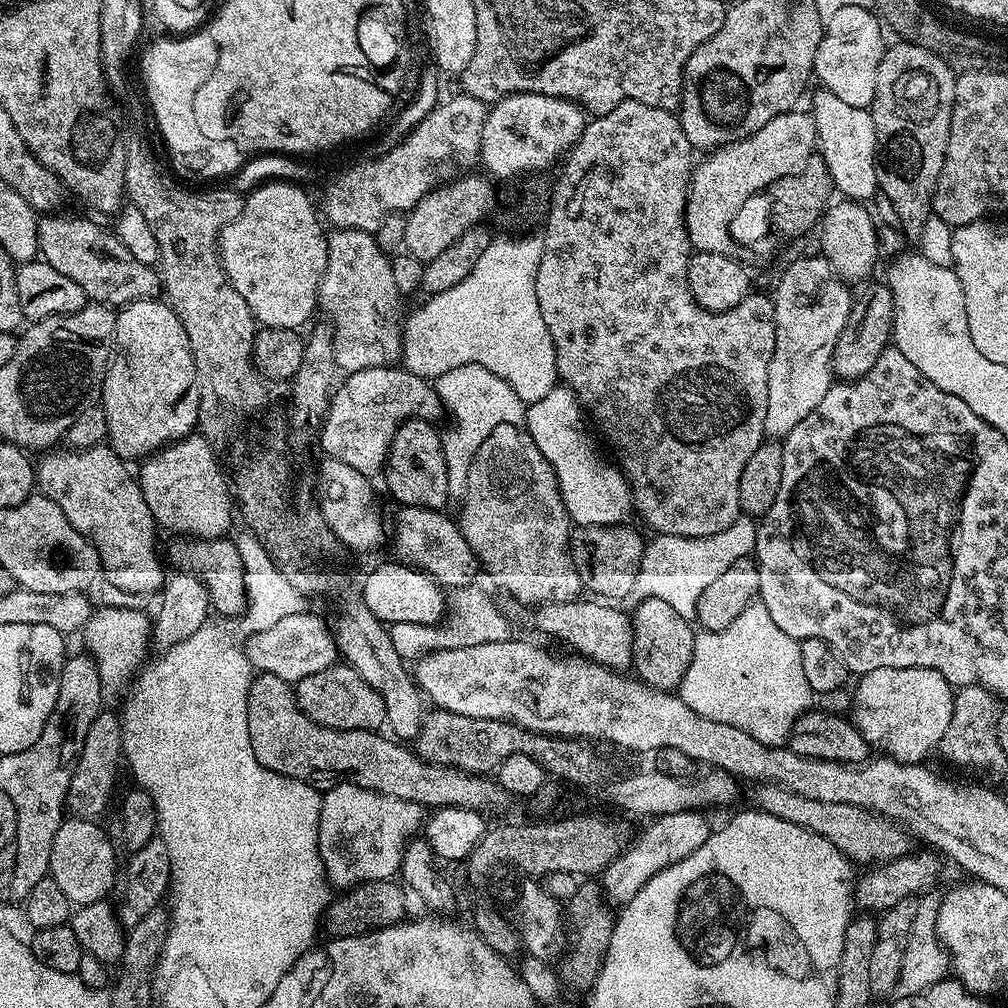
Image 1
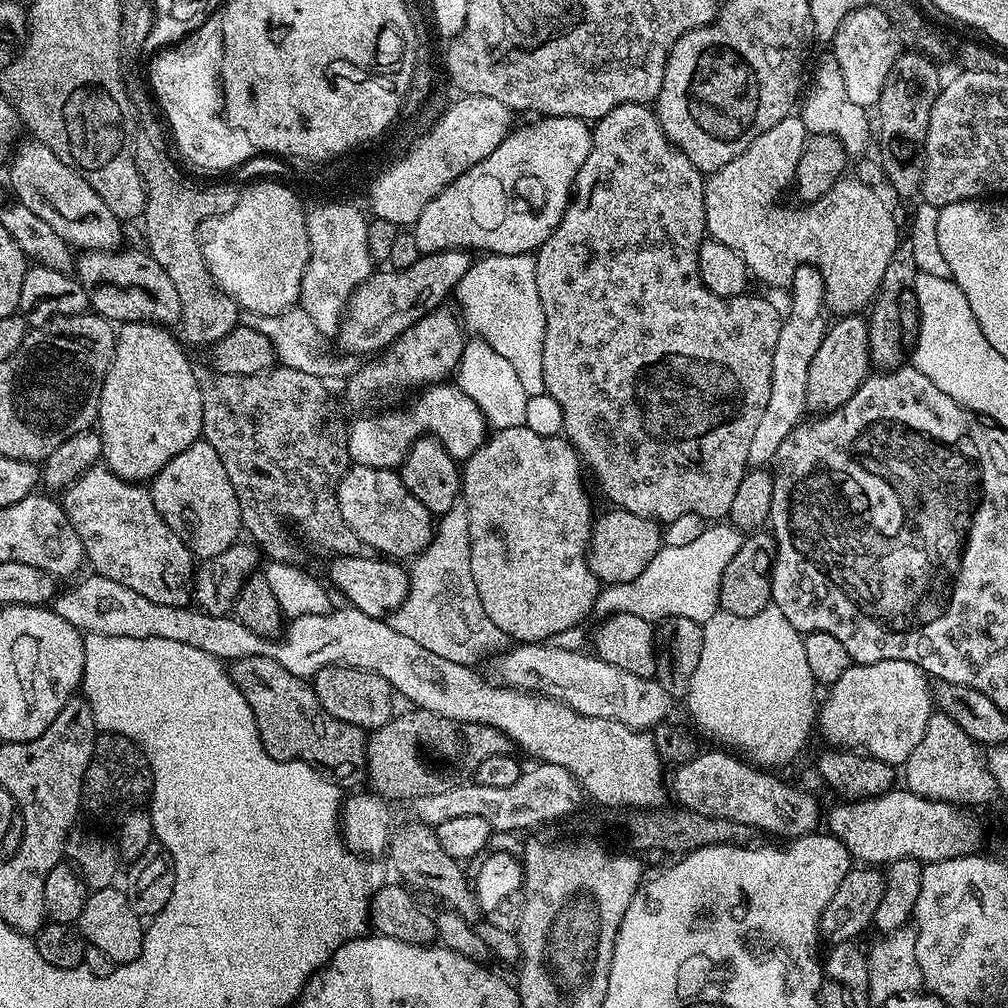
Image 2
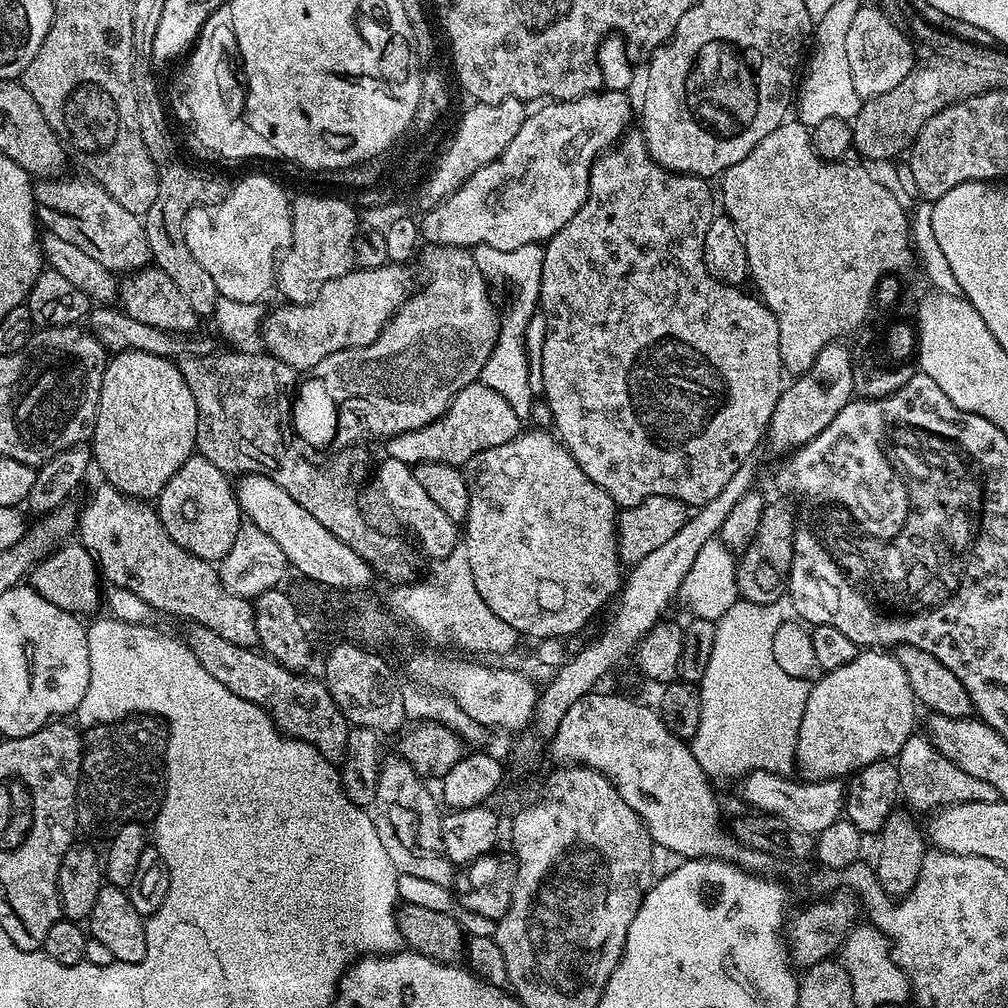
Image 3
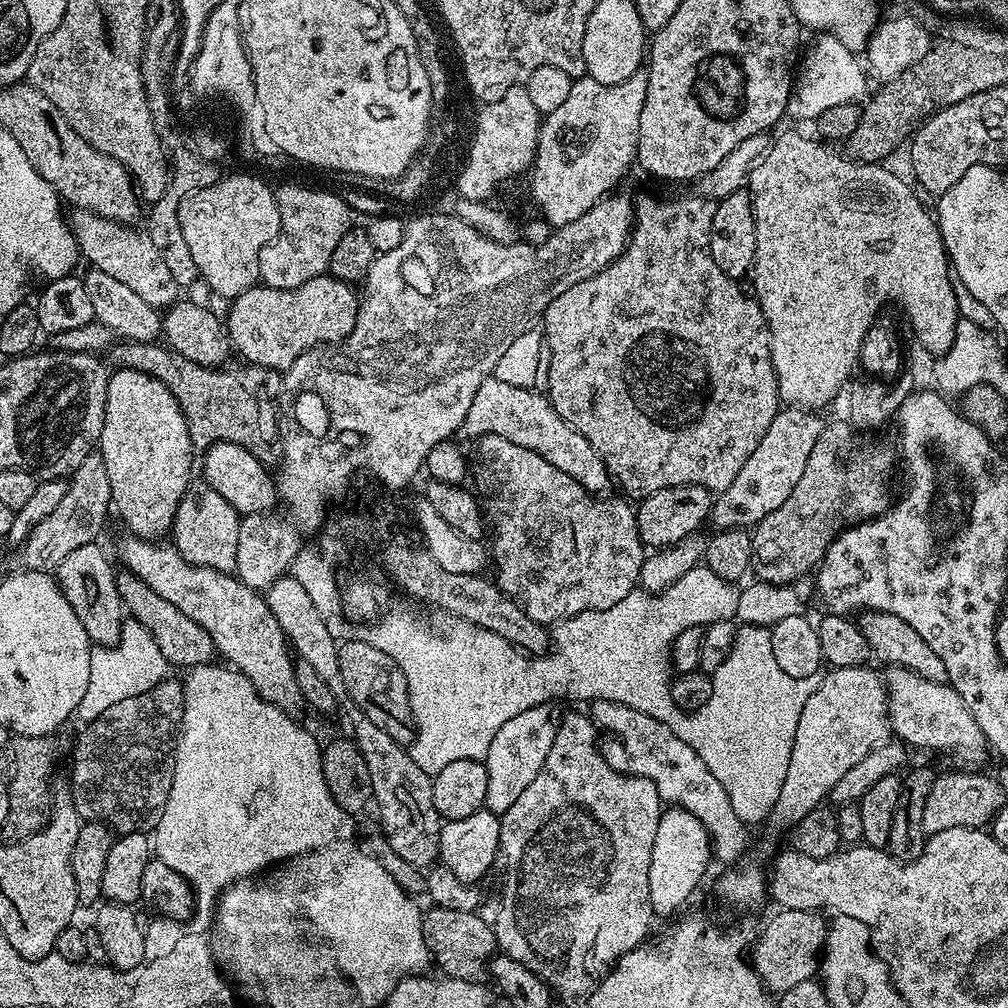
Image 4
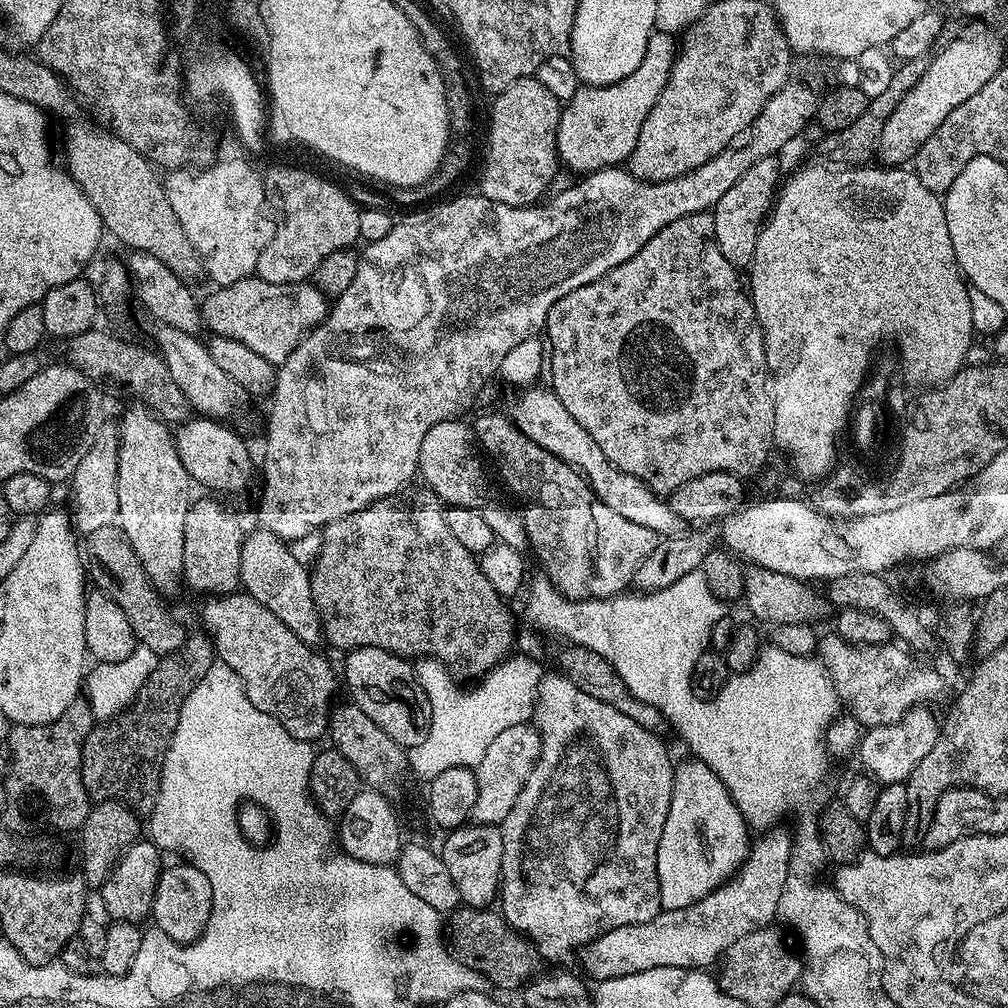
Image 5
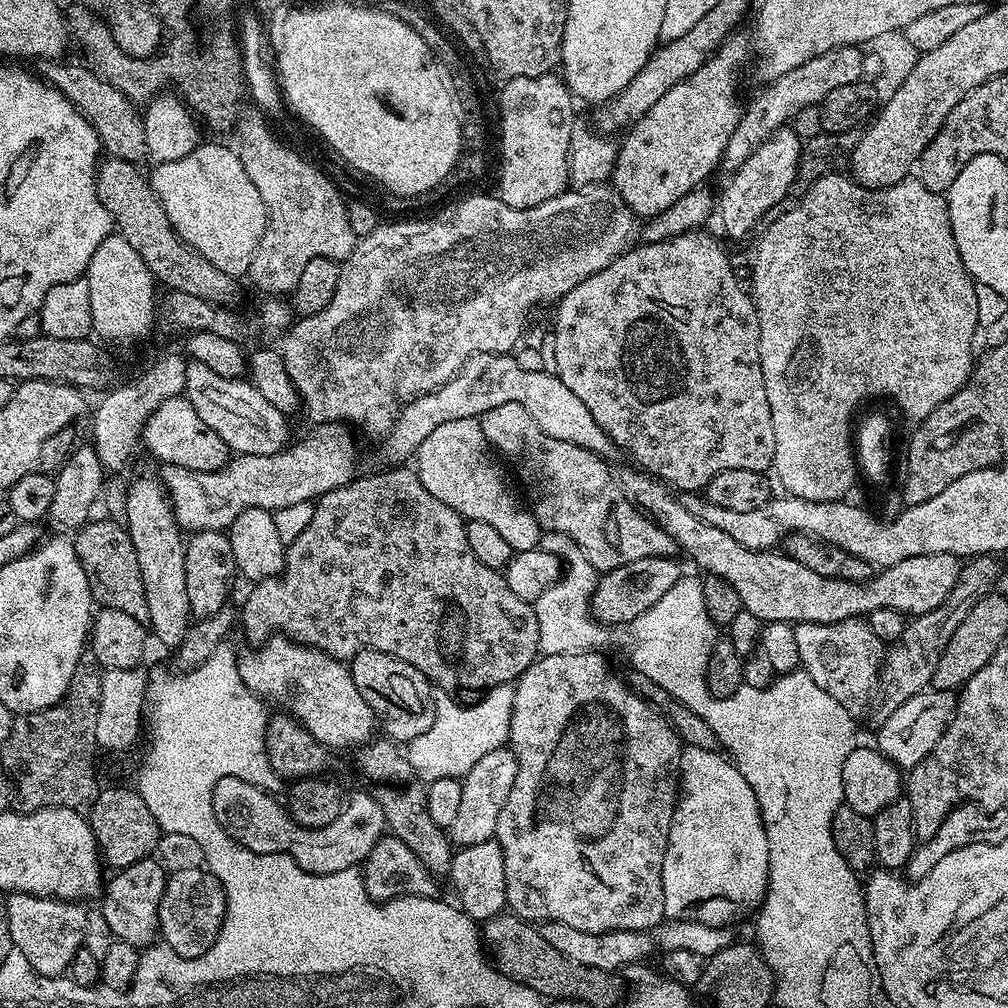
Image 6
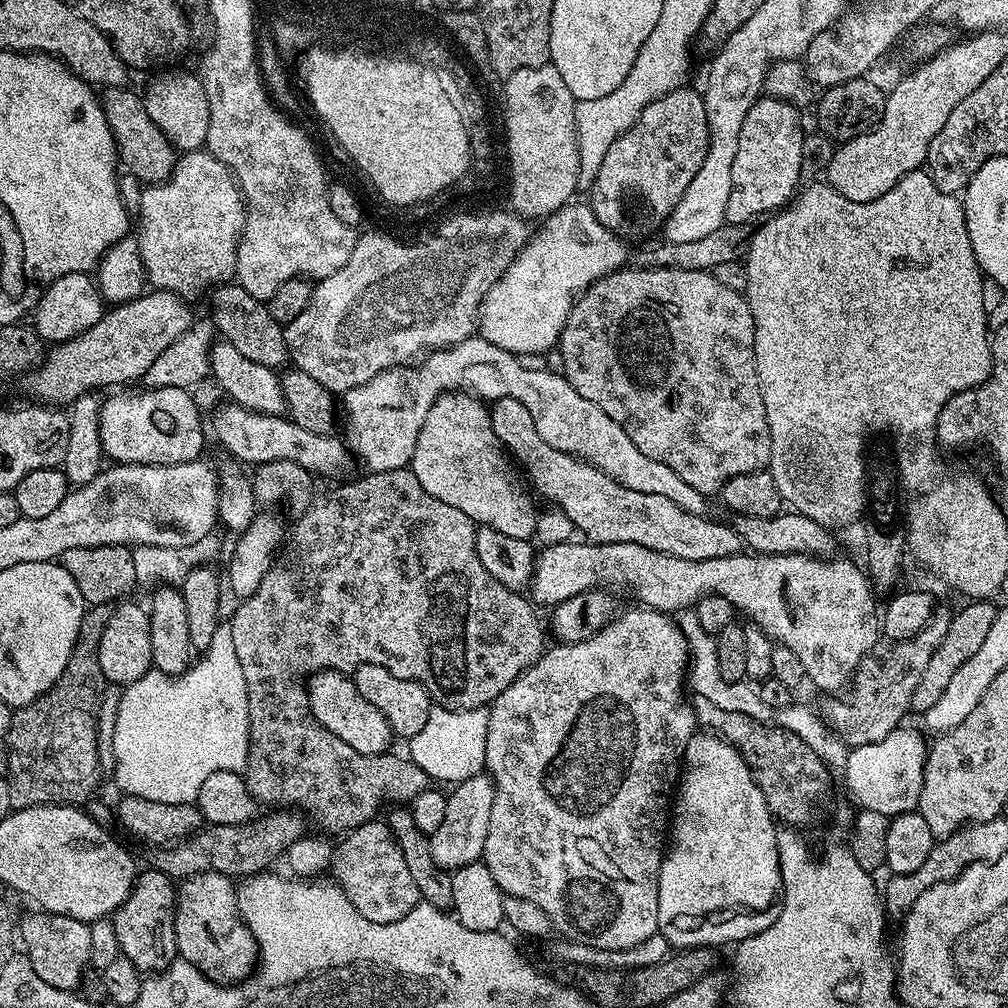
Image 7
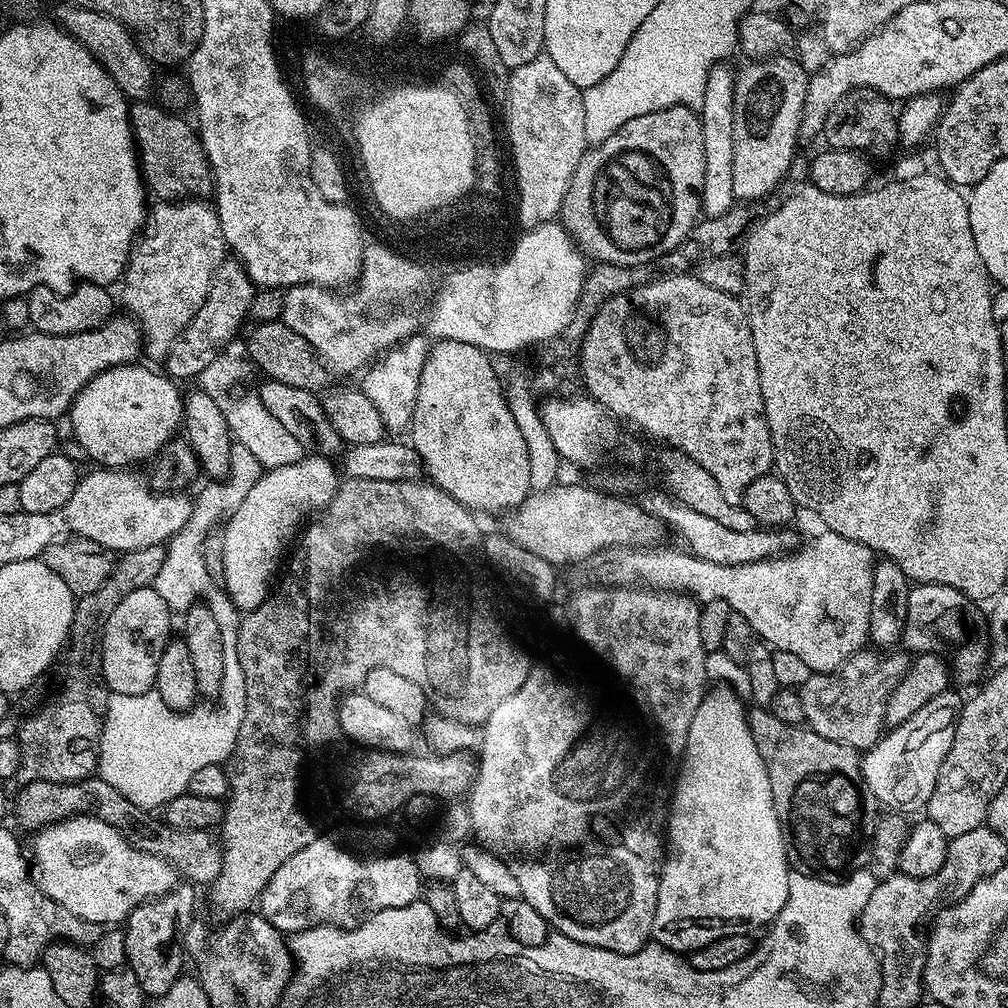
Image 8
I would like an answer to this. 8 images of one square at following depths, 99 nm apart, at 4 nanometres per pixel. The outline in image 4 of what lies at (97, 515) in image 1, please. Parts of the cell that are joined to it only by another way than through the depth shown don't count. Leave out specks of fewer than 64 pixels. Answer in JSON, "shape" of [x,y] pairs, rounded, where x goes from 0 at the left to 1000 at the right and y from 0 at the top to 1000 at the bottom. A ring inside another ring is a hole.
{"shape":[[[124,531],[119,540],[119,556],[153,589],[159,589],[177,601],[185,613],[192,613],[212,637],[215,648],[223,651],[233,666],[240,668],[261,694],[282,706],[294,708],[304,695],[294,676],[294,655],[288,646],[287,634],[266,604],[263,592],[244,581],[233,570],[207,563],[194,563],[170,539],[143,536],[140,532]]]}

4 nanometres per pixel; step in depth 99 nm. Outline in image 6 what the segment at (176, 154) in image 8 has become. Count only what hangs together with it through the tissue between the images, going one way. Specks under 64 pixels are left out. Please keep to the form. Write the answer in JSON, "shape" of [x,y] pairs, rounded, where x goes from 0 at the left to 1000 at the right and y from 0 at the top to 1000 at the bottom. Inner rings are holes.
{"shape":[[[45,60],[39,65],[39,74],[53,87],[58,88],[80,113],[93,125],[102,150],[117,159],[139,161],[144,158],[142,118],[136,104],[131,102],[109,81],[105,81],[91,70],[90,66],[79,63],[63,63],[60,60]]]}

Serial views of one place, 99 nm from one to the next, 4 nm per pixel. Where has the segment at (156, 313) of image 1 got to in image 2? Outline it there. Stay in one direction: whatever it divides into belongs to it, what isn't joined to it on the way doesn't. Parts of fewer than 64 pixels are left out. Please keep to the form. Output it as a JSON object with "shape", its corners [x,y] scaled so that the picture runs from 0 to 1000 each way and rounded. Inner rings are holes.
{"shape":[[[123,319],[118,322],[115,329],[115,346],[113,347],[113,355],[111,361],[107,365],[107,370],[103,376],[101,383],[101,391],[99,392],[99,412],[97,414],[97,428],[99,438],[101,438],[101,456],[105,463],[115,472],[120,472],[123,476],[132,478],[147,478],[151,473],[156,472],[161,466],[161,462],[165,462],[165,458],[169,458],[169,454],[173,454],[177,450],[181,450],[181,446],[185,446],[192,438],[199,436],[202,420],[200,419],[200,411],[202,410],[202,390],[200,381],[194,378],[194,369],[190,366],[190,361],[187,358],[187,353],[183,350],[179,343],[180,338],[170,333],[166,324],[158,321],[149,321],[146,319]]]}

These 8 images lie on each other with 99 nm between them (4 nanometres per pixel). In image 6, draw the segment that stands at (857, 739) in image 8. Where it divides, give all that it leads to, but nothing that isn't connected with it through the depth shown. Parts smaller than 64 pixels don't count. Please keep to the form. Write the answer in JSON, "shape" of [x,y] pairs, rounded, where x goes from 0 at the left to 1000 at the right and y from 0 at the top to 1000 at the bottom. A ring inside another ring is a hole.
{"shape":[[[988,550],[963,553],[953,563],[950,577],[946,577],[946,585],[942,585],[938,597],[935,597],[935,601],[919,609],[900,616],[892,636],[878,646],[877,658],[871,672],[872,686],[877,686],[877,694],[881,697],[882,703],[887,703],[895,696],[899,696],[899,692],[907,692],[907,688],[918,686],[924,680],[927,665],[931,665],[931,653],[935,653],[935,645],[938,645],[946,625],[950,625],[950,621],[958,614],[958,609],[966,605],[966,597],[989,586],[988,578],[996,567],[992,556],[993,553]]]}

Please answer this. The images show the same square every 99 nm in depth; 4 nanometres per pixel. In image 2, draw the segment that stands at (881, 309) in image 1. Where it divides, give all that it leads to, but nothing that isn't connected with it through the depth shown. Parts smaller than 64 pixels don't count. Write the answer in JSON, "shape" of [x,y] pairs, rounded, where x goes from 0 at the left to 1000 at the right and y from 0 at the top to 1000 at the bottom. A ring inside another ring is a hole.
{"shape":[[[837,312],[822,320],[815,343],[812,343],[804,359],[804,371],[800,375],[800,405],[803,410],[816,411],[834,405],[847,395],[855,379],[861,376],[865,359],[860,321],[860,316],[853,312]]]}

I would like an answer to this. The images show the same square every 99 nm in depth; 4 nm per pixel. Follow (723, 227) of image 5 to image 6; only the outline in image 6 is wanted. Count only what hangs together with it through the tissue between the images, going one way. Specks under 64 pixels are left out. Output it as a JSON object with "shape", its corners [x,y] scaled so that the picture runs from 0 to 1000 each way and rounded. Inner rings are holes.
{"shape":[[[779,125],[771,131],[765,131],[746,150],[744,157],[740,157],[740,161],[736,161],[736,165],[732,165],[732,169],[721,176],[722,184],[718,191],[712,194],[712,214],[714,210],[714,222],[720,233],[730,238],[736,237],[769,202],[777,200],[778,193],[786,190],[796,139],[784,128]]]}

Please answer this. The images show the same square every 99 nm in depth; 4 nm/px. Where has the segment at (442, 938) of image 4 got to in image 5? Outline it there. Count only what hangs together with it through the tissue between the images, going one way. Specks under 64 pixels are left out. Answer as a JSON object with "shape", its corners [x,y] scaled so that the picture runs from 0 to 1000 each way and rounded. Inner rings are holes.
{"shape":[[[457,899],[447,906],[446,925],[447,928],[448,925],[452,928],[450,947],[459,956],[476,965],[485,977],[493,976],[496,980],[519,981],[520,977],[529,971],[530,966],[537,963],[536,941],[519,925],[507,921],[495,904],[488,904],[492,903]]]}

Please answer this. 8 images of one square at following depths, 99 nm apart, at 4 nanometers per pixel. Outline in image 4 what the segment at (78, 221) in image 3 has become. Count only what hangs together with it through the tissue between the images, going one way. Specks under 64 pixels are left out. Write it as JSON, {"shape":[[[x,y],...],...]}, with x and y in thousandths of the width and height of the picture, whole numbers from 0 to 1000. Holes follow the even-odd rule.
{"shape":[[[72,209],[69,214],[69,225],[79,253],[90,265],[101,268],[101,272],[109,272],[117,280],[124,282],[133,292],[139,293],[144,300],[149,300],[157,308],[166,308],[177,297],[177,283],[169,272],[165,260],[161,256],[159,246],[147,234],[146,229],[129,222],[118,222],[92,210]]]}

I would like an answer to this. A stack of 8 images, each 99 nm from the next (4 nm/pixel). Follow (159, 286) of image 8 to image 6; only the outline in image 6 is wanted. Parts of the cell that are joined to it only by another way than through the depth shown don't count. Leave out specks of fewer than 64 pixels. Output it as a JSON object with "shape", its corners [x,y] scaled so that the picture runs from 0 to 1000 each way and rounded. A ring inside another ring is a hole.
{"shape":[[[212,141],[197,142],[195,147],[183,157],[178,157],[177,160],[173,161],[165,161],[164,163],[155,163],[151,168],[153,169],[149,171],[149,182],[153,192],[161,200],[161,204],[165,208],[165,216],[169,216],[169,220],[173,224],[173,228],[178,232],[180,239],[192,248],[196,248],[196,252],[204,254],[207,260],[212,264],[216,264],[216,268],[235,276],[241,275],[245,271],[256,244],[260,240],[260,232],[266,223],[266,209],[260,200],[260,192],[256,192],[256,185],[252,185],[252,181],[248,181],[248,173],[244,173],[244,165],[240,165],[237,150],[233,146],[225,147],[222,143],[212,143]]]}

